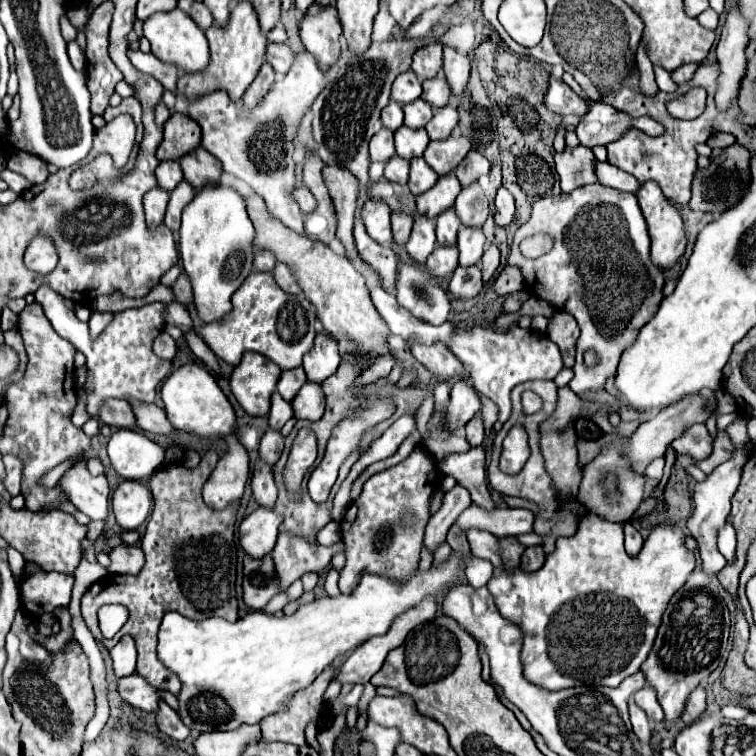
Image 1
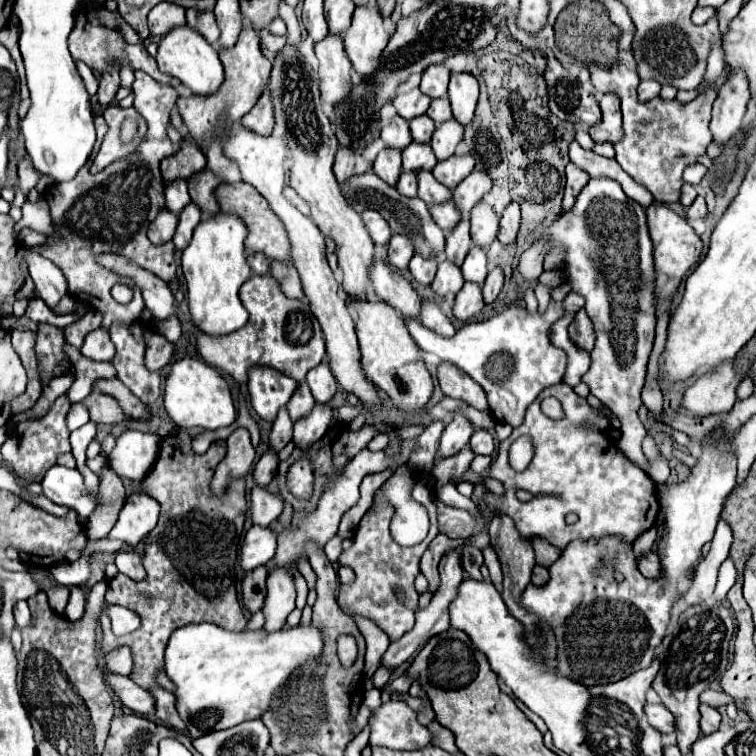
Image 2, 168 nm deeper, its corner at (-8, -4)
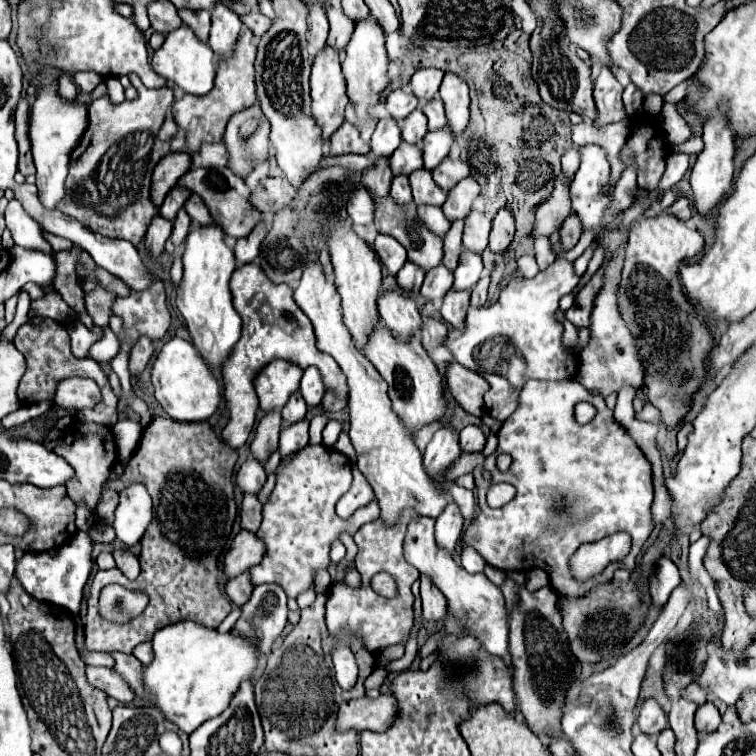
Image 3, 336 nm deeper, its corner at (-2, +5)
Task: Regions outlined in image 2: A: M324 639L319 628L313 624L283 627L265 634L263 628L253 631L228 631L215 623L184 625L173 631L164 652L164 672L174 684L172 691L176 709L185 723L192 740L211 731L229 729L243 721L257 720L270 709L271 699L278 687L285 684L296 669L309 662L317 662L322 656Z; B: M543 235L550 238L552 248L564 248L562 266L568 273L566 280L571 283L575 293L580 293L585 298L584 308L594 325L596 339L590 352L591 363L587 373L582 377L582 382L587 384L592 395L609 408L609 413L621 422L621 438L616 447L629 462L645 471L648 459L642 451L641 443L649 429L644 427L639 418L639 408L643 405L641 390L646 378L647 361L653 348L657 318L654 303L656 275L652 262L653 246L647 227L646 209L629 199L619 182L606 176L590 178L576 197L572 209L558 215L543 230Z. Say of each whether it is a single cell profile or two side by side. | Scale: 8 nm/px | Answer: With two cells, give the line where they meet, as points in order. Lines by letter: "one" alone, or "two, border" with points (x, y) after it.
A: one
B: one

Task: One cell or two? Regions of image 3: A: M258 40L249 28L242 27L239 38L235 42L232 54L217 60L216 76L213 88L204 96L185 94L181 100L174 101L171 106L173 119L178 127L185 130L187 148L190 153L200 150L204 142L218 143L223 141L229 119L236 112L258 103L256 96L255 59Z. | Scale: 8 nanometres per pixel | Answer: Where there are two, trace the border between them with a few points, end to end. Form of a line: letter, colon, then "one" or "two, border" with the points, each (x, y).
A: one

